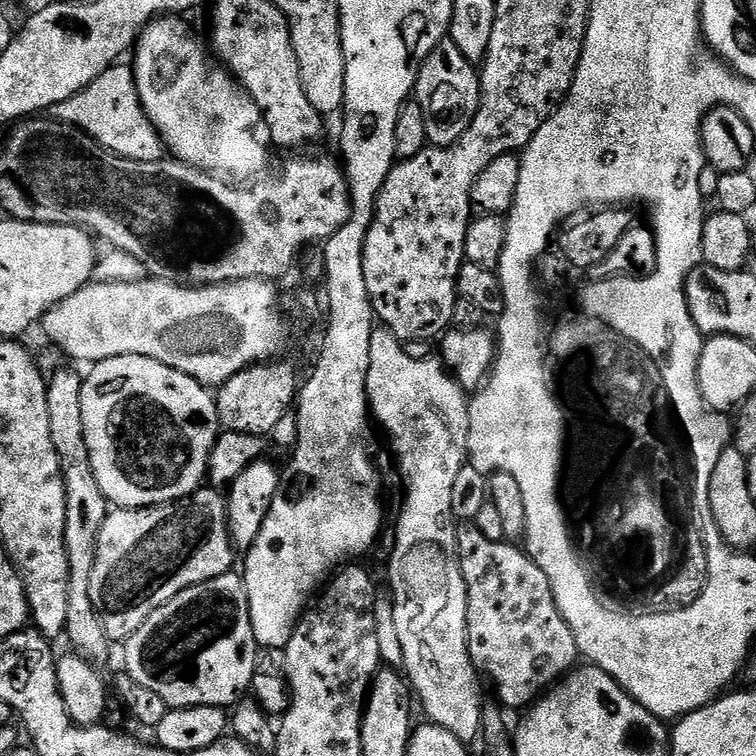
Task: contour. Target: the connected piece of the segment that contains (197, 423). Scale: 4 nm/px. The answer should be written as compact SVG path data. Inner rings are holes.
M141 356L110 358L101 364L91 365L89 372L92 373L89 376L85 375L82 380L82 426L86 430L86 446L90 450L90 466L94 470L94 478L98 478L98 486L102 486L102 494L108 499L109 505L116 508L155 508L158 504L170 504L173 500L181 500L198 491L205 483L208 459L212 447L216 445L216 437L222 431L213 393L194 378L162 362Z

